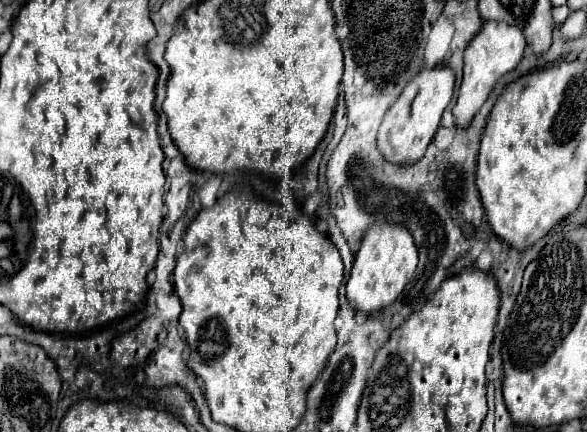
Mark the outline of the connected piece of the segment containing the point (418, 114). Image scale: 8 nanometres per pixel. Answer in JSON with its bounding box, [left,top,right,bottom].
[378,67,454,165]

